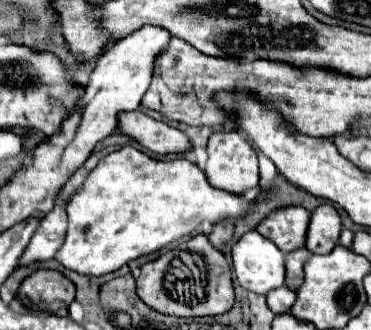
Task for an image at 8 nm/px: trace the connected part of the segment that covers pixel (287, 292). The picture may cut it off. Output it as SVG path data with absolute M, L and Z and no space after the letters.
M281 286L267 294L267 306L269 306L269 310L273 310L273 314L285 314L291 310L295 298L297 298L297 294L291 288Z

